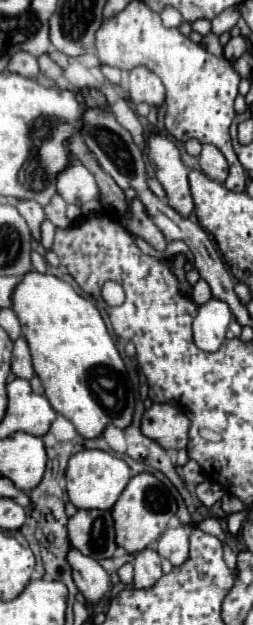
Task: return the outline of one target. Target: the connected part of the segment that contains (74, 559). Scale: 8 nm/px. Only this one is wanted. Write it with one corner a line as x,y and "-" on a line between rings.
70,547
66,561
72,567
72,579
78,587
78,591
86,597
88,605
98,605
100,599
108,593
110,589
110,577
102,569
102,565
92,559
82,555
78,549

